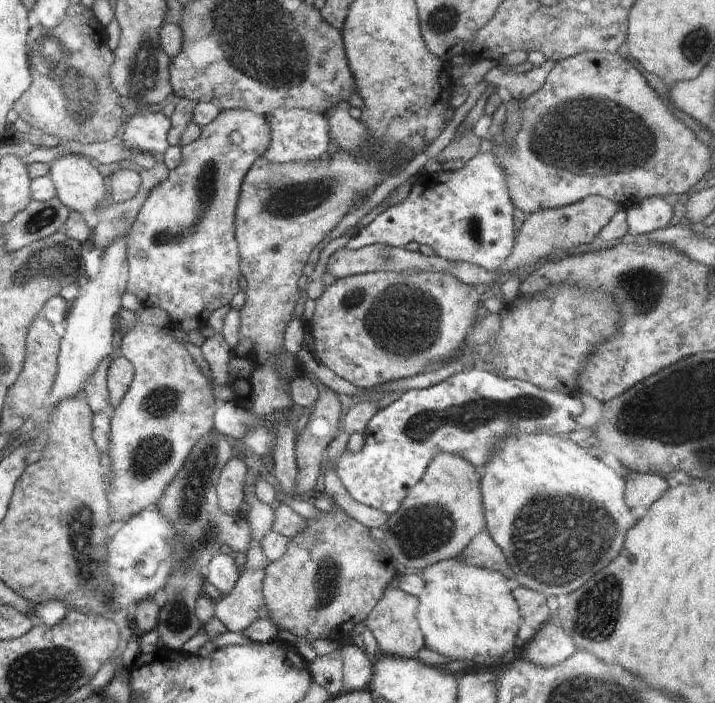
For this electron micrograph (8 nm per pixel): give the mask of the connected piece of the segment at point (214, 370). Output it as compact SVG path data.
M216 332L214 337L206 339L200 348L209 366L211 380L220 387L227 386L232 349L226 340Z

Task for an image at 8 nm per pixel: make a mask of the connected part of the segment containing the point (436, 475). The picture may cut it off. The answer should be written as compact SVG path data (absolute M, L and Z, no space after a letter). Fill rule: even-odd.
M436 453L427 466L424 476L409 490L400 508L392 513L382 530L386 534L383 545L403 572L421 572L438 561L456 557L463 552L476 534L486 528L480 480L475 466L463 456L450 453Z

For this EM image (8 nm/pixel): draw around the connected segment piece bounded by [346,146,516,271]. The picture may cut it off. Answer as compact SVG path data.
M485 146L459 170L421 175L404 201L376 216L346 247L352 250L382 243L405 248L408 243L417 242L431 246L438 257L446 260L466 261L487 271L498 271L515 243L514 208L495 149Z

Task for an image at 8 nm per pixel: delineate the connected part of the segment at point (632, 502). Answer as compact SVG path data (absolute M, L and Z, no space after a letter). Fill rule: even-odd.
M629 471L623 477L625 482L625 503L633 511L635 519L640 520L650 505L660 498L673 482L662 475Z

